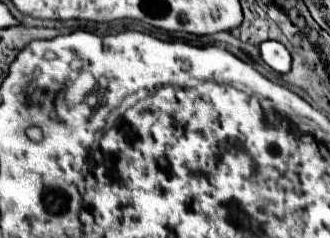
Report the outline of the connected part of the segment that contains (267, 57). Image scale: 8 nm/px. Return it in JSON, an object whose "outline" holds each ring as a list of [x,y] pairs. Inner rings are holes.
{"outline":[[[263,42],[261,44],[261,58],[277,72],[285,74],[291,70],[291,54],[287,52],[287,48],[279,42]]]}

